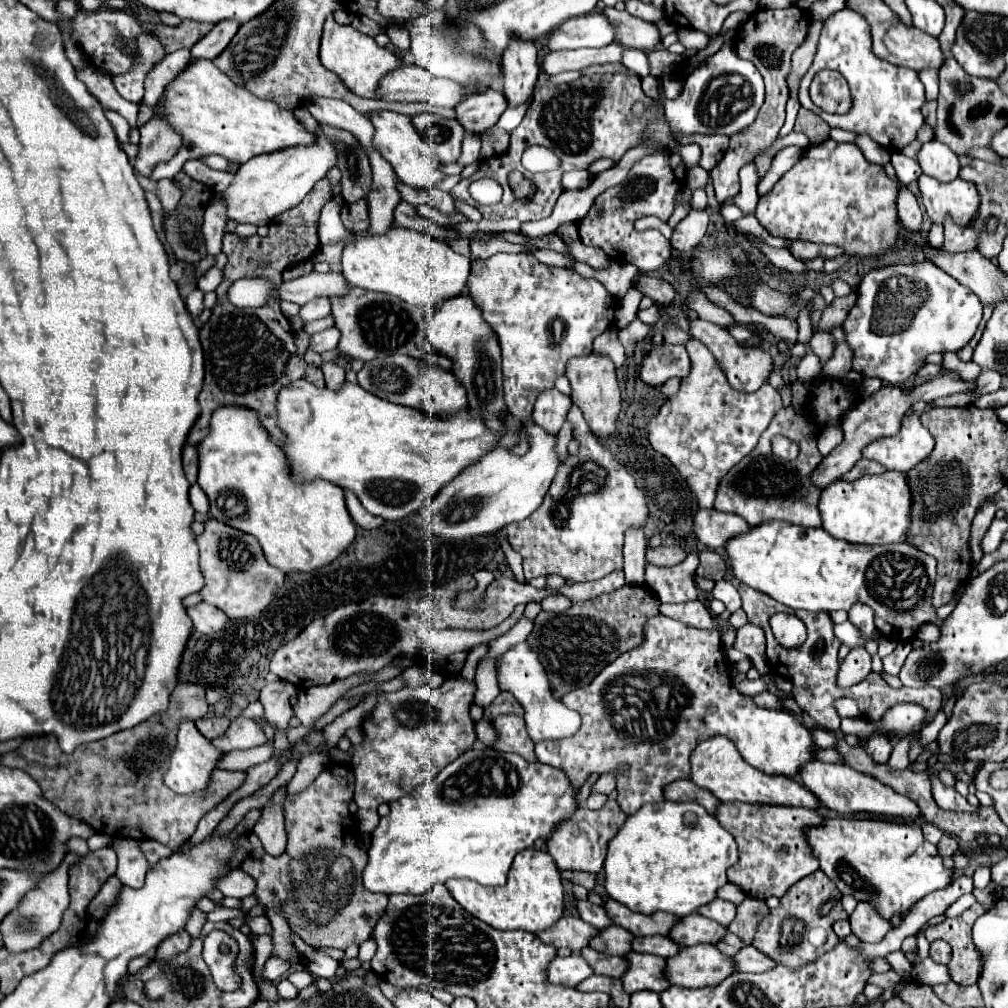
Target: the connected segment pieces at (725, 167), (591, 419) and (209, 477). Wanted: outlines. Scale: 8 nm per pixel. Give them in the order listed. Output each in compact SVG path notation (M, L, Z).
M792 5L784 9L758 9L740 29L738 33L738 41L736 41L736 53L742 59L752 61L758 71L764 77L766 83L766 101L758 113L758 119L746 127L746 131L740 131L738 135L730 137L730 147L722 159L722 163L718 163L718 167L714 167L710 171L714 189L716 189L716 199L718 203L724 203L726 199L732 199L738 195L740 191L740 181L738 181L738 169L750 161L754 161L754 155L758 151L762 151L764 147L768 147L776 137L778 131L784 125L784 109L786 109L786 101L788 101L788 73L790 73L790 63L792 63L792 53L804 43L806 39L806 29L808 26L809 16L806 11Z
M586 355L570 359L566 367L566 377L572 385L572 401L580 407L588 427L598 439L608 439L616 431L616 419L620 413L620 389L616 381L616 367L608 357Z
M218 407L210 419L208 435L198 443L198 485L208 495L210 515L254 535L262 545L268 563L284 573L312 571L334 561L354 541L356 529L344 505L344 491L324 479L314 479L310 483L294 481L284 457L282 447L270 437L262 423L258 423L254 411L246 411L246 407Z

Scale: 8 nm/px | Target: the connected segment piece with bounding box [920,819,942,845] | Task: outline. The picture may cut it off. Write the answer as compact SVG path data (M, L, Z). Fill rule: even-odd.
M920 821L920 829L922 829L922 833L924 833L924 837L930 841L930 843L938 843L940 841L940 837L942 837L942 831L936 827L936 825L932 825L932 823L928 823L928 821Z

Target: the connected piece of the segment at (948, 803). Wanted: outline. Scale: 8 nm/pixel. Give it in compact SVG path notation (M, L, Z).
M932 773L930 779L932 779L932 795L934 795L938 807L948 809L948 811L966 811L966 813L974 813L974 811L978 811L978 809L972 807L972 805L970 805L970 803L968 803L956 789L944 787L944 785L938 781L936 773Z

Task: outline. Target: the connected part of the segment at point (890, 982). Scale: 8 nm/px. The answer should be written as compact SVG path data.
M890 969L888 972L883 974L872 973L867 980L867 983L877 985L883 990L886 990L895 986L900 981L901 977L893 969Z

